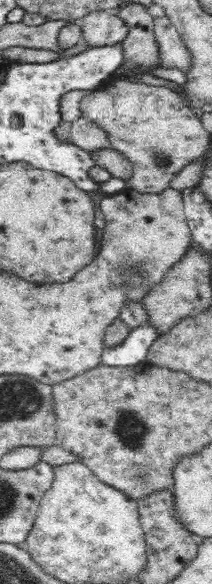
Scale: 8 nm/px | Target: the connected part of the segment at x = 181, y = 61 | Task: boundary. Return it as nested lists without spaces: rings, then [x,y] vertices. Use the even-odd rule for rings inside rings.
[[[167,17],[154,19],[155,37],[161,46],[164,66],[177,66],[183,72],[188,64],[188,54],[172,21]]]

